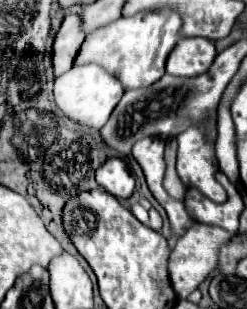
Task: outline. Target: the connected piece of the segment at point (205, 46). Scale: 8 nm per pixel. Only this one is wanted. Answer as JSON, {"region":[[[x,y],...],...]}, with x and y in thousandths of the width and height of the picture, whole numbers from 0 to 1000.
{"region":[[[733,123],[676,188],[676,239],[806,246],[846,227],[870,194],[870,149],[830,123]]]}

